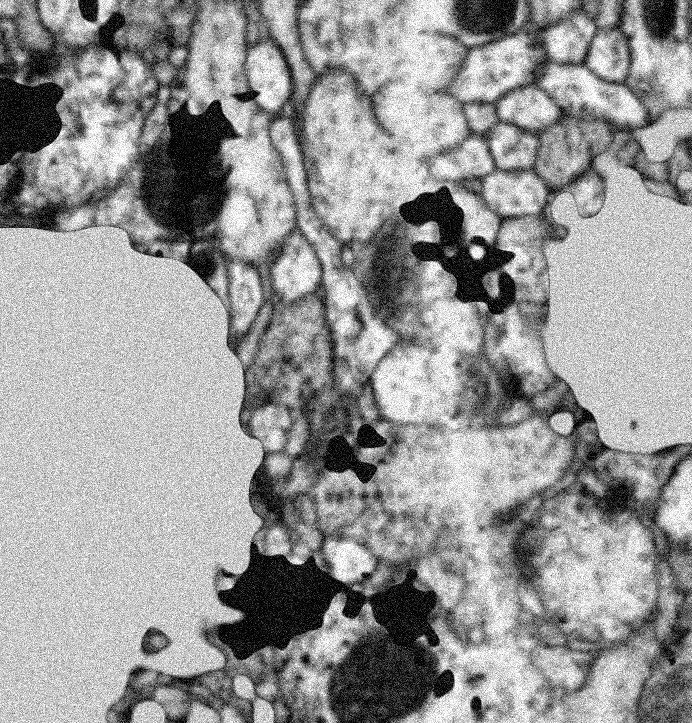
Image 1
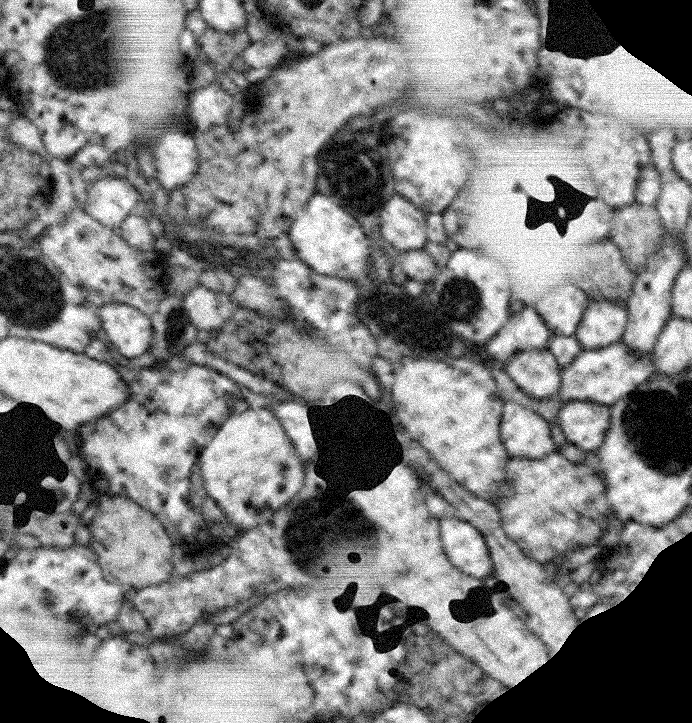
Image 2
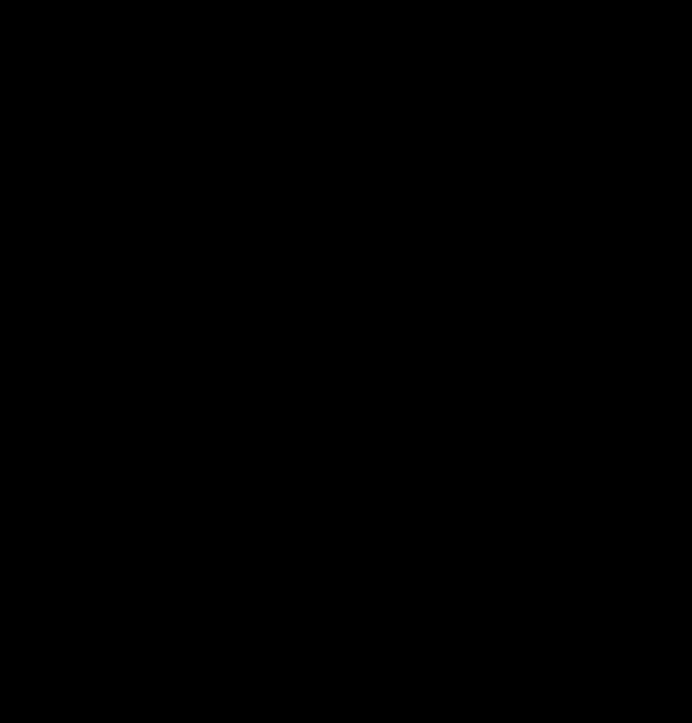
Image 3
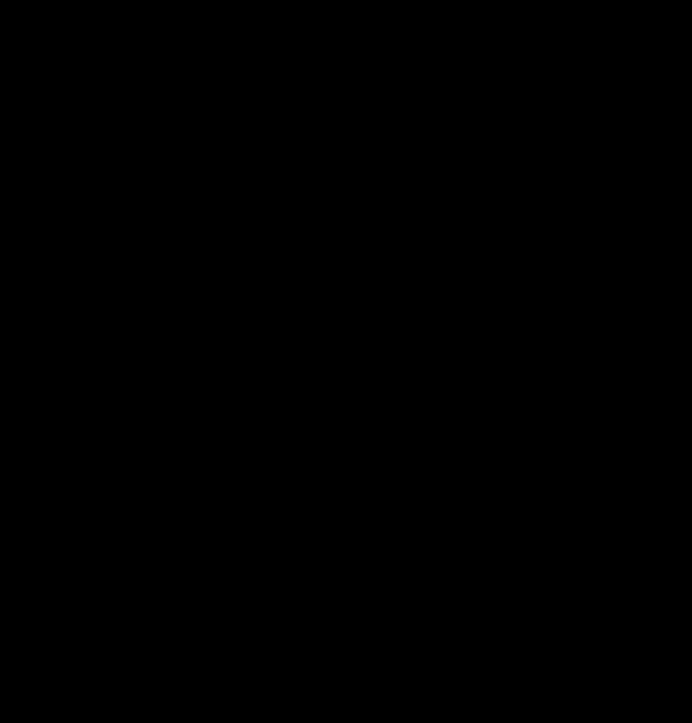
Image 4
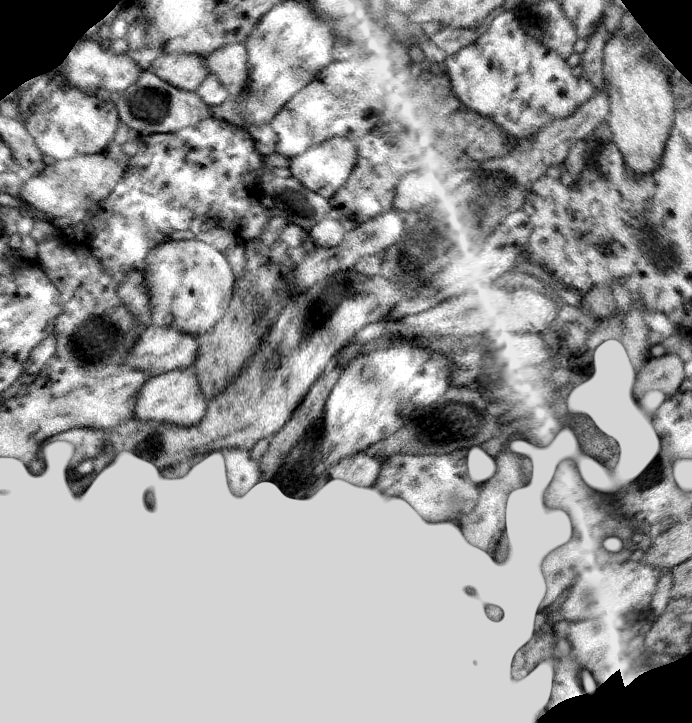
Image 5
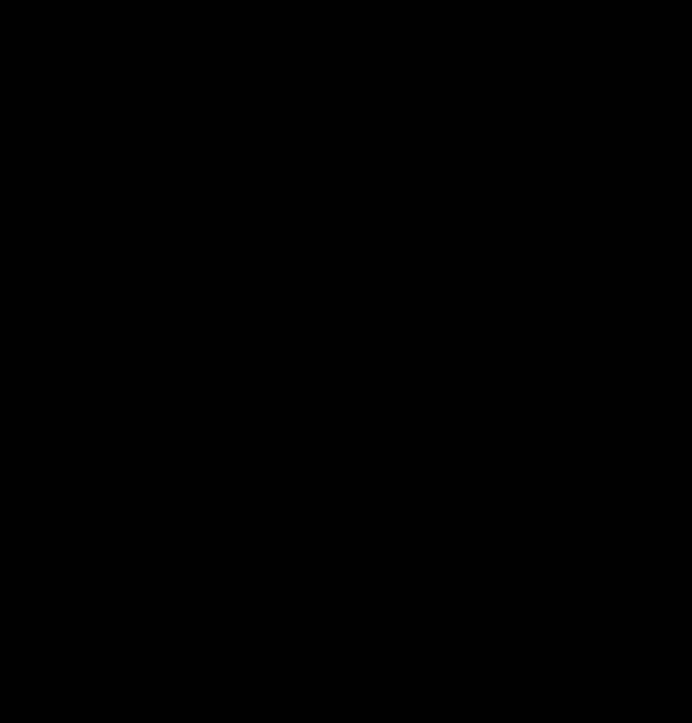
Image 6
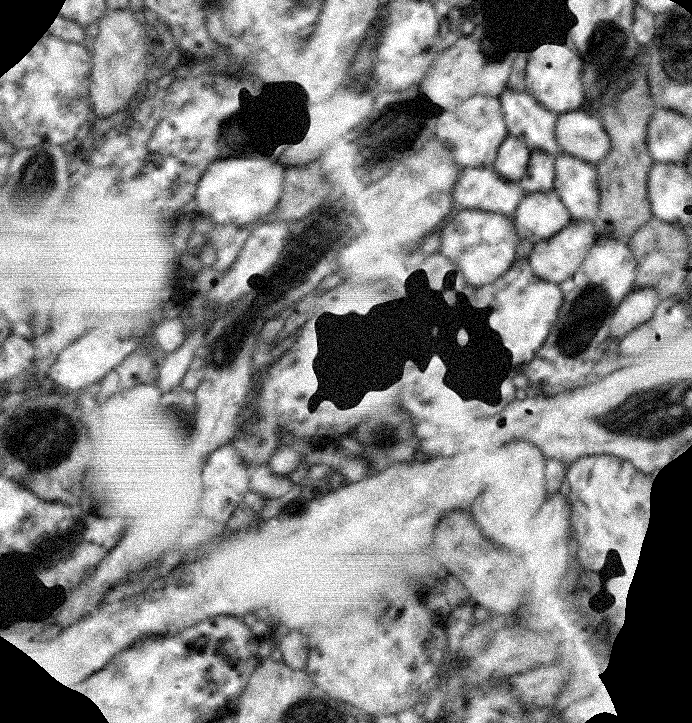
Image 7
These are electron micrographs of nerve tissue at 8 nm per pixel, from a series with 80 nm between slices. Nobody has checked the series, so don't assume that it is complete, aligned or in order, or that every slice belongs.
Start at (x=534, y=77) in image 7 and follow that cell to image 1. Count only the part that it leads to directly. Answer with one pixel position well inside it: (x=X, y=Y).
(x=436, y=57)

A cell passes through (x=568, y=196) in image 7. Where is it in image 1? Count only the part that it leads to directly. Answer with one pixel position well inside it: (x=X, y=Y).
(x=531, y=108)

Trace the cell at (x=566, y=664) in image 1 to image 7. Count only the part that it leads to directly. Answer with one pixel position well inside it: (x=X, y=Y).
(x=294, y=646)

